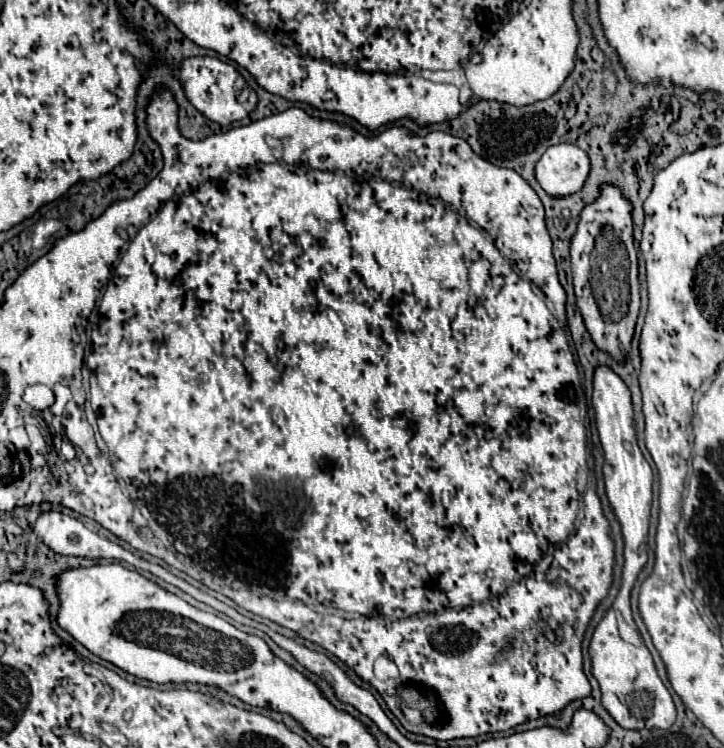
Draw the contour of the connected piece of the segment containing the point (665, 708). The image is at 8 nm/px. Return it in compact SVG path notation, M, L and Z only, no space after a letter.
M610 608L596 626L590 646L590 672L600 684L602 706L616 720L618 726L628 730L642 728L670 728L676 718L676 708L670 692L658 678L652 656L646 646L634 646L620 638L616 626L616 610Z

